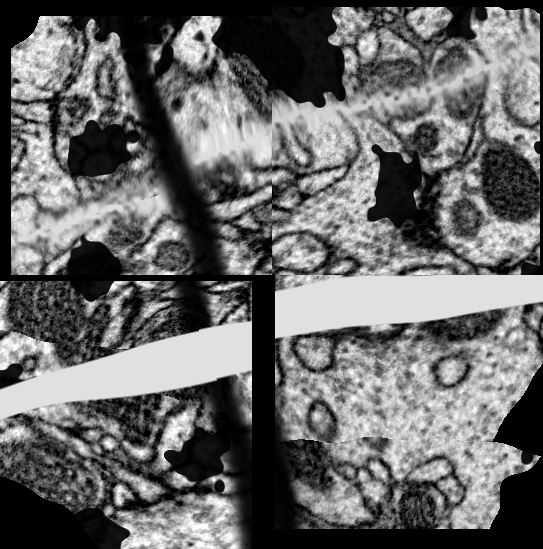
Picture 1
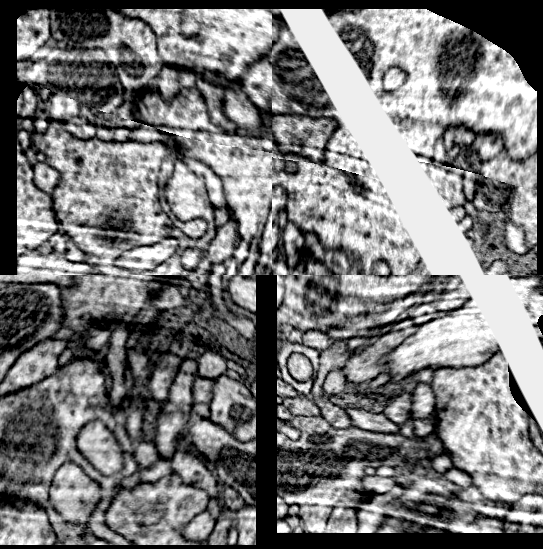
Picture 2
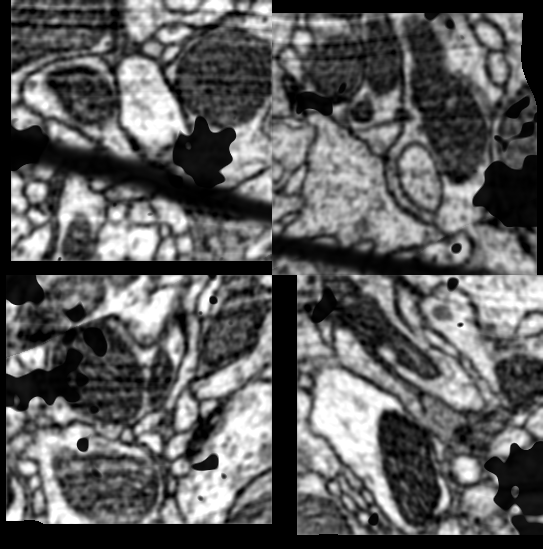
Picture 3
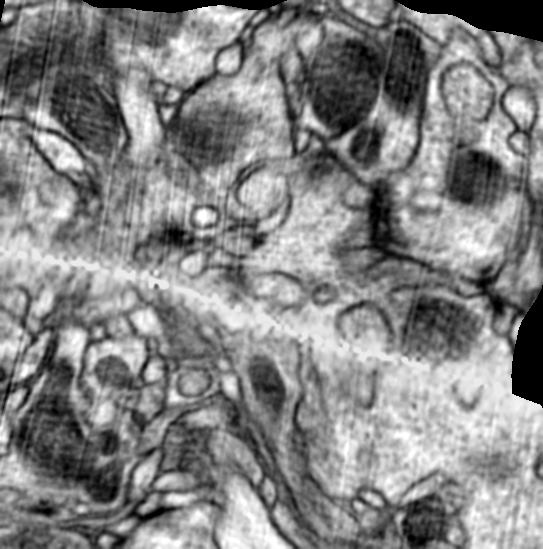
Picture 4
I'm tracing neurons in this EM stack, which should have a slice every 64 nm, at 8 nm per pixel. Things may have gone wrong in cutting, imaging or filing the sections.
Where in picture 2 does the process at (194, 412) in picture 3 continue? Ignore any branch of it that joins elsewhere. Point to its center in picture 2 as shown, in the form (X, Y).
(370, 422)

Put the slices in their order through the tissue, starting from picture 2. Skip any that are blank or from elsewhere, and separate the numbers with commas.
2, 4, 1, 3

